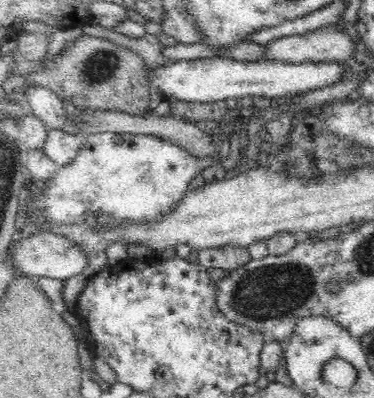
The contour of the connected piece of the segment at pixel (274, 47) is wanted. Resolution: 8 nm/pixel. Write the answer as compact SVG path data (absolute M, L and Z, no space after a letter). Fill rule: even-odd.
M326 26L302 35L284 36L265 45L263 59L285 63L343 62L354 53L354 40L346 34L347 27Z

